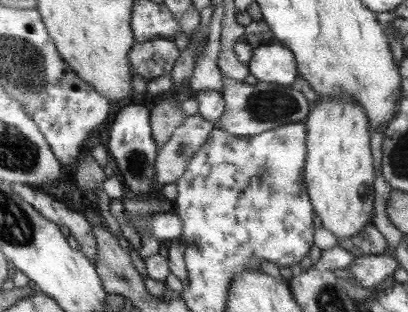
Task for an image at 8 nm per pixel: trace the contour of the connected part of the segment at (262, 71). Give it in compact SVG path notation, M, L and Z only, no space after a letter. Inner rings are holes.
M256 40L247 64L249 74L258 82L278 83L281 86L296 83L294 81L296 67L292 51L272 40L269 42Z

